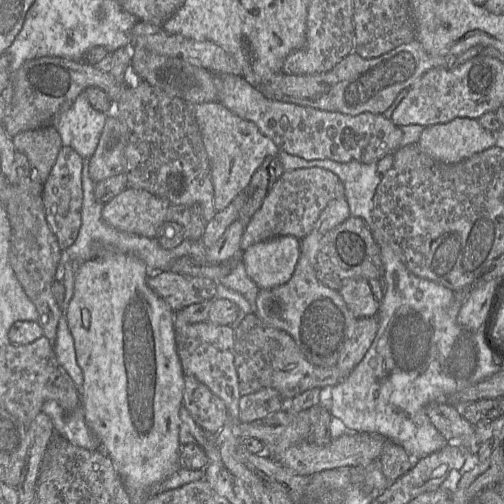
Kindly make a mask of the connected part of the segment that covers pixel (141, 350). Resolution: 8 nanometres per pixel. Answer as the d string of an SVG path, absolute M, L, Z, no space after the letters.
M125 253L85 261L76 268L74 293L67 312L76 360L84 375L85 423L99 439L103 452L112 460L130 495L145 491L182 467L179 411L183 406L185 374L175 341L175 313L149 288L149 276L143 261Z

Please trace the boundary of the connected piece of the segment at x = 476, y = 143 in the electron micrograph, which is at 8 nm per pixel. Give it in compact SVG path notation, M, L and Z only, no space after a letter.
M457 117L447 123L425 127L417 145L425 154L433 159L453 164L495 146L496 133L492 133L483 128L477 119Z

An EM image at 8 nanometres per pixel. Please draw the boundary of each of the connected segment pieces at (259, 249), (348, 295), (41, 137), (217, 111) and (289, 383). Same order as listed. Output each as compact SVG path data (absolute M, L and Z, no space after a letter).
M275 237L241 251L238 258L258 288L269 289L290 280L300 258L300 246L296 237Z
M349 279L338 292L356 318L375 317L384 296L382 279Z
M45 126L20 132L12 140L15 149L29 160L30 179L42 189L63 147L59 132L53 126Z
M219 102L195 105L194 115L209 160L214 187L214 207L220 212L245 191L265 158L279 156L280 149L256 124L240 118Z
M256 314L247 315L234 331L234 360L241 396L252 394L262 388L273 388L285 401L290 401L306 390L323 387L332 388L344 379L337 366L320 367L310 363L288 333L266 325Z

